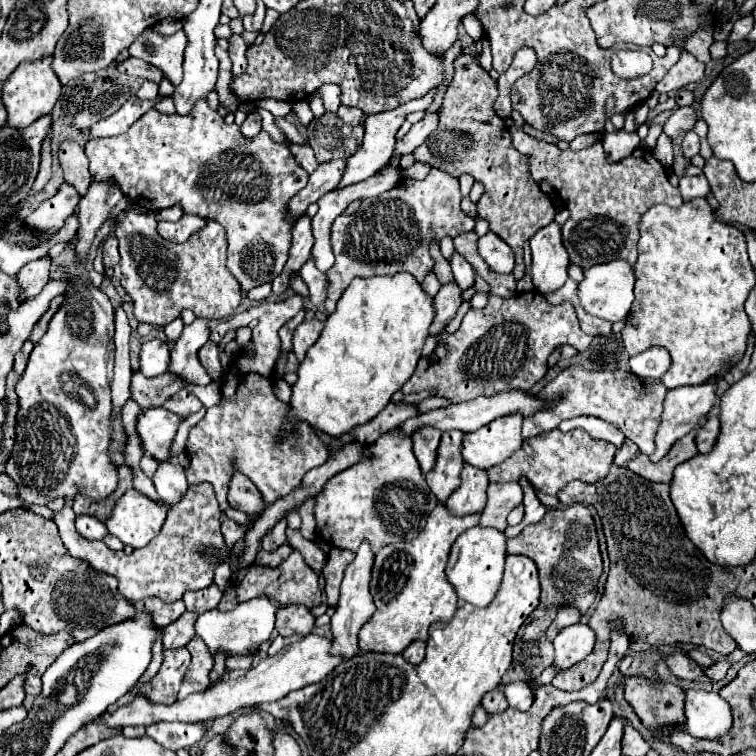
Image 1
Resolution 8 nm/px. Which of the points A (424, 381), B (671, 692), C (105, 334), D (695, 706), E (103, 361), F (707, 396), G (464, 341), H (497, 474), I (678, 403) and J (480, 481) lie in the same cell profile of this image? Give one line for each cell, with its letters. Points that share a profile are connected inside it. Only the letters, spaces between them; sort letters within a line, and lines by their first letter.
A G
B
C E
D
F I
H
J

